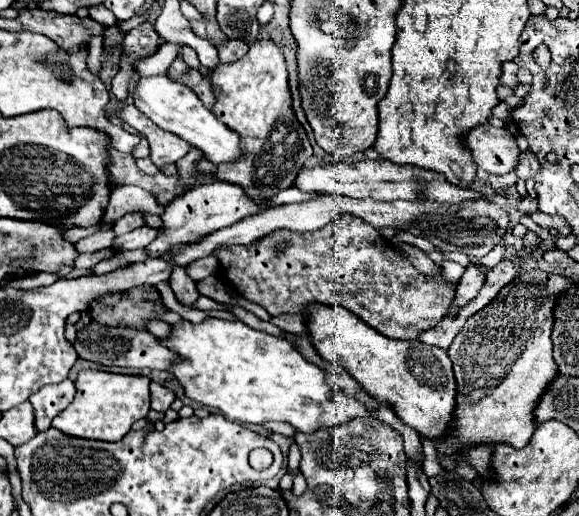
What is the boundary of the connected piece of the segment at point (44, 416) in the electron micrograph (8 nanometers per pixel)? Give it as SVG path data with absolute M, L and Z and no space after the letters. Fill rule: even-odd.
M63 380L53 386L49 384L37 390L29 398L29 402L33 404L37 432L51 428L51 420L73 402L73 396L75 396L75 384L71 380Z

